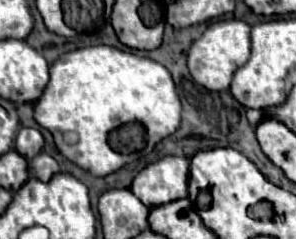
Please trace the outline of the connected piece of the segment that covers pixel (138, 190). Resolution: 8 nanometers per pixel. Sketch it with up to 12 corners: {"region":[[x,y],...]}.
{"region":[[165,156],[131,192],[153,208],[187,198],[189,160]]}

